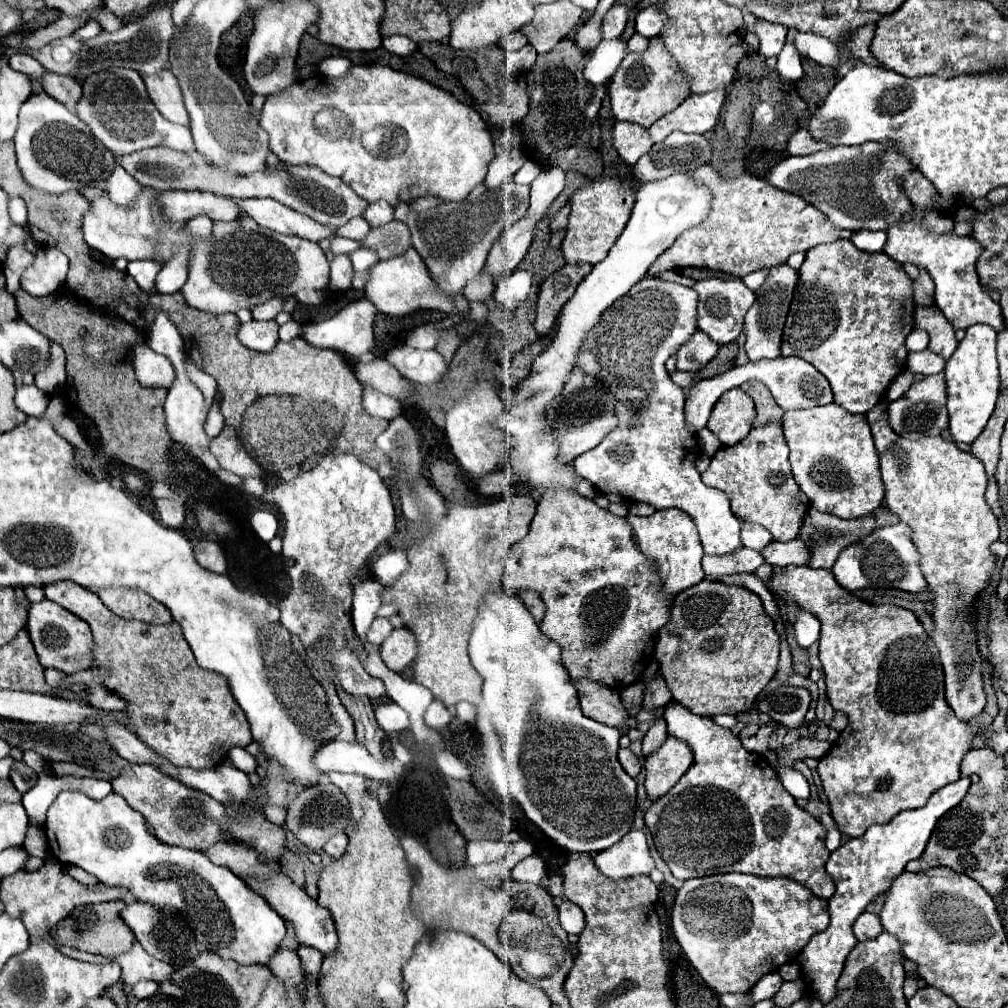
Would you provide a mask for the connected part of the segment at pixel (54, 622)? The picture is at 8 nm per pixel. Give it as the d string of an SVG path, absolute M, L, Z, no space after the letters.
M42 600L38 604L30 604L30 618L28 618L26 630L36 648L40 664L44 668L56 668L64 674L72 674L72 672L90 668L92 646L94 646L90 626L84 620L80 620L76 614L62 608L60 604L52 602L52 600Z

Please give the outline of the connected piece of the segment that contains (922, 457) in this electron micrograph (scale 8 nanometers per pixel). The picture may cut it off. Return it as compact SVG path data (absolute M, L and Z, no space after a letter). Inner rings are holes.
M878 402L866 418L880 456L886 506L900 516L900 522L910 524L912 540L922 556L920 568L934 592L932 640L940 650L940 662L944 666L946 702L960 720L970 722L986 706L972 602L994 570L996 556L990 552L990 544L1000 534L998 518L984 500L988 474L978 458L942 440L942 436L930 436L918 442L900 438L888 424L884 402Z

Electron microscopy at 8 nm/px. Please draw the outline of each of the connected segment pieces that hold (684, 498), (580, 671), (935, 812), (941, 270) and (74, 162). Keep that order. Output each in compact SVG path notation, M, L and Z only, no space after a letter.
M642 278L630 288L626 296L616 300L596 324L596 330L590 332L586 340L586 350L578 358L578 366L588 374L600 378L616 394L616 414L620 418L618 428L614 428L596 448L574 460L576 472L590 480L600 494L620 494L624 500L646 502L658 510L680 508L698 526L698 534L706 554L730 554L742 548L740 542L740 520L732 514L728 496L720 490L706 488L700 480L694 460L698 456L698 442L688 436L684 420L684 392L670 380L670 374L664 368L664 362L680 350L684 342L692 338L696 326L696 308L698 296L692 288L660 278Z
M560 490L560 492L552 492L552 494L546 494L544 500L538 504L538 510L536 510L536 516L534 516L534 522L530 524L530 530L528 534L516 542L508 556L504 558L504 584L508 588L514 588L514 590L522 590L522 588L530 588L530 590L538 590L544 604L546 604L546 616L544 620L540 622L540 630L556 640L560 646L562 646L562 662L564 666L568 668L570 676L574 680L580 680L580 678L588 678L588 680L594 680L602 686L608 686L608 688L626 688L630 684L634 684L636 680L642 678L644 670L648 668L650 664L650 658L654 658L654 644L656 644L656 636L658 636L658 630L668 624L670 620L670 608L672 608L672 602L676 596L664 596L662 592L662 584L660 584L660 576L658 576L658 570L656 570L656 564L652 560L646 560L644 554L640 554L640 548L636 548L636 542L634 542L634 536L632 536L632 528L628 524L626 518L622 516L614 516L610 510L602 510L594 504L594 500L590 498L582 498L574 492L568 492L568 490Z
M960 778L940 790L936 790L928 804L918 810L904 810L898 816L894 816L888 824L882 826L870 826L864 836L852 838L846 844L842 844L838 850L834 850L826 862L826 872L832 876L836 884L834 896L828 900L828 914L830 914L830 926L822 934L814 934L812 940L802 948L798 962L802 966L802 978L808 980L810 996L816 996L822 1004L828 1004L836 996L836 982L842 974L844 960L850 954L850 950L856 946L856 936L852 934L854 920L864 912L864 908L876 900L878 894L884 894L896 876L904 872L906 862L916 860L932 834L934 824L942 814L946 814L950 808L954 808L962 796L968 792L970 778Z
M918 206L912 208L910 216L902 216L898 224L892 224L886 234L884 254L888 254L898 264L914 264L920 270L926 270L930 278L936 284L936 296L934 302L942 310L942 314L948 318L948 322L954 326L954 330L970 328L974 324L988 324L996 332L1004 328L1002 312L998 302L990 298L990 294L978 284L976 274L976 260L982 252L982 246L972 236L958 236L954 232L946 234L932 234L928 228L924 228L924 216L926 210L918 210Z
M46 92L32 94L20 108L20 122L14 134L18 168L24 180L44 192L80 190L100 184L110 178L114 170L112 154L88 132L74 112L64 108L58 100L52 100Z

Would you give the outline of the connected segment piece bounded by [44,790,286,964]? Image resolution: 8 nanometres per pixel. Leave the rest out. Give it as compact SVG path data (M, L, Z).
M60 792L56 802L52 802L48 810L48 820L44 826L48 846L52 854L62 864L74 864L82 870L94 874L102 884L108 886L126 886L130 894L138 900L144 900L148 904L164 906L170 904L176 910L182 912L182 916L188 920L190 928L194 930L196 940L210 952L216 952L218 956L226 960L234 960L238 964L266 964L272 954L278 950L280 942L284 940L286 922L268 908L268 902L252 892L242 878L232 874L228 868L220 868L212 864L202 852L198 850L186 850L178 846L166 846L156 840L146 830L146 820L140 812L132 810L128 802L118 794L108 794L104 800L90 800L82 792Z

